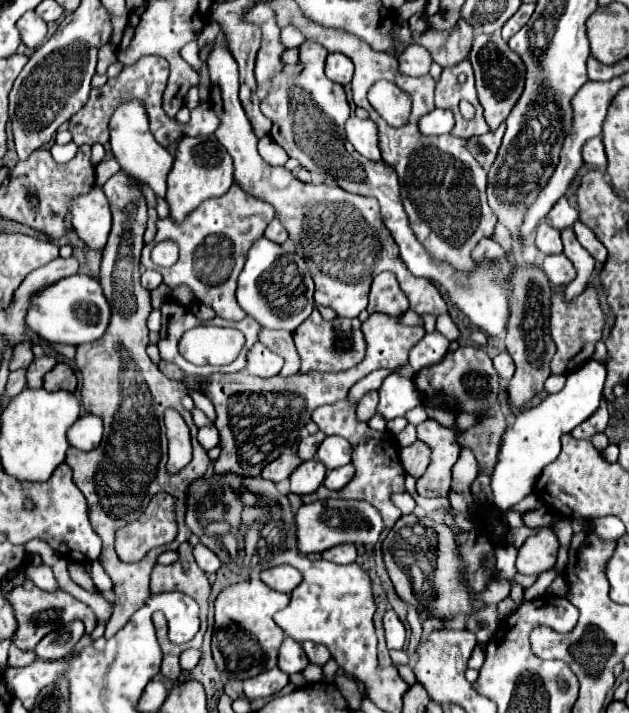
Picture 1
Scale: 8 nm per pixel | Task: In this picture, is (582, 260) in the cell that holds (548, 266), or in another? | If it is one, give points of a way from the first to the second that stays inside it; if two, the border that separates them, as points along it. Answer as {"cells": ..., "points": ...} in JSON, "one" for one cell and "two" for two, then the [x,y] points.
{"cells":"two","points":[[563,253],[567,258],[569,258],[569,260],[571,260],[576,270],[576,276],[572,277],[572,280],[563,288]]}

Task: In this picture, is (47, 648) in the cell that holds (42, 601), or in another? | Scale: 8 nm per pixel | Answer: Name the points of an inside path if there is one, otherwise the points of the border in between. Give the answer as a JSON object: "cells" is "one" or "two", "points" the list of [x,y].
{"cells":"two","points":[[34,650],[47,634],[75,620],[83,622],[86,632]]}

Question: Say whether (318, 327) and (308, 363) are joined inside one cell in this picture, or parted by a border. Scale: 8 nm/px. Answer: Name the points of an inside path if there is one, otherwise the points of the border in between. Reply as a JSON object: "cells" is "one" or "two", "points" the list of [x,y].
{"cells":"one","points":[[301,346]]}

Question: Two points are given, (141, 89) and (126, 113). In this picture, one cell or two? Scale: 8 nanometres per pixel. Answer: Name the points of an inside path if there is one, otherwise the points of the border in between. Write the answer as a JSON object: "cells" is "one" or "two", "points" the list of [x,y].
{"cells":"two","points":[[109,141],[110,132],[108,125],[111,116],[119,107],[119,104],[128,98],[142,100],[145,103],[150,129],[153,136],[157,139]]}

